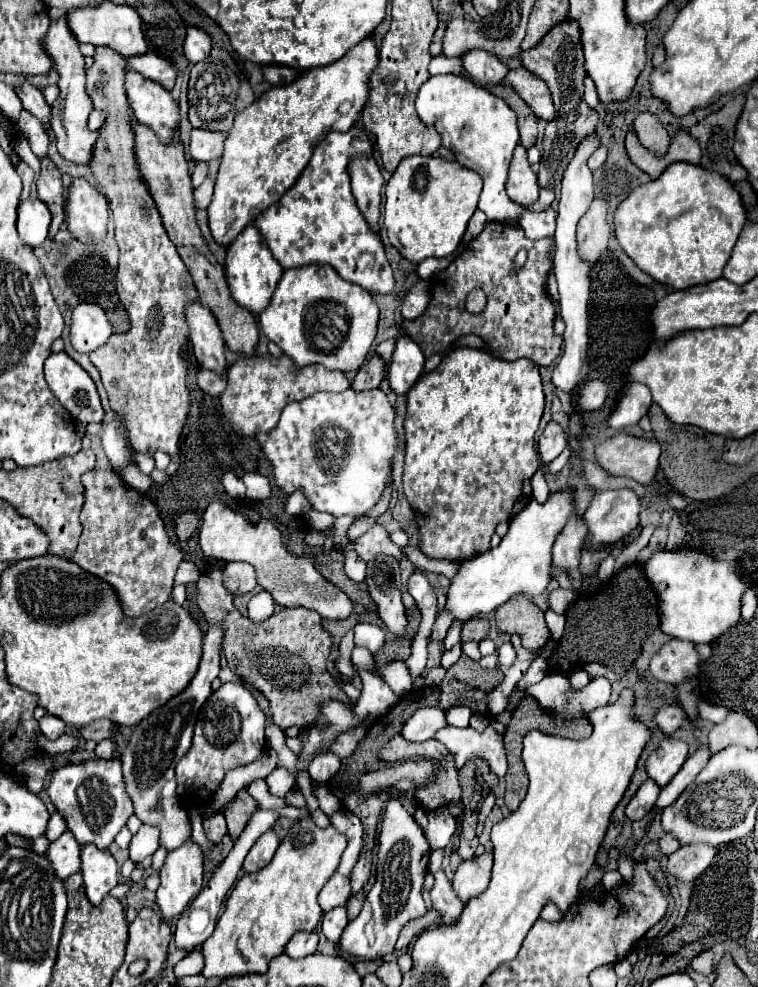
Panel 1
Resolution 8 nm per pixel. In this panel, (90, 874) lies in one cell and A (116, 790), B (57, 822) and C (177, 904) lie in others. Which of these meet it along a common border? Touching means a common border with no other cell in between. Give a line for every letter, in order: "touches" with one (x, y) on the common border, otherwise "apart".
A: touches (94, 845)
B: apart
C: apart

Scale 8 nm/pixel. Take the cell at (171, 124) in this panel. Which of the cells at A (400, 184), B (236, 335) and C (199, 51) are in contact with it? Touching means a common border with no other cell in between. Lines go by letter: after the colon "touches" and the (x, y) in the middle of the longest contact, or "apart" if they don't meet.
A: apart
B: touches (153, 131)
C: apart

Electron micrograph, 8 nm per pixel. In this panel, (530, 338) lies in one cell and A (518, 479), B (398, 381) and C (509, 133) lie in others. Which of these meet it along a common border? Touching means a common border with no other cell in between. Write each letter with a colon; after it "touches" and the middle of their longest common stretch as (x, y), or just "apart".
A: touches (510, 360)
B: touches (417, 345)
C: touches (525, 234)

